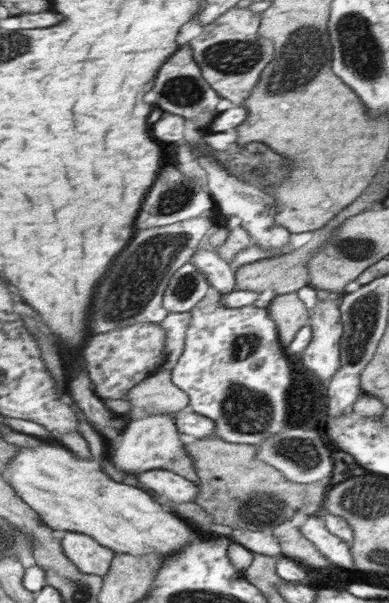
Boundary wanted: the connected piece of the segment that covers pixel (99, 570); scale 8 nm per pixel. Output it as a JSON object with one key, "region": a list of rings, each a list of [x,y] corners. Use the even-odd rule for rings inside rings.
{"region":[[[67,532],[62,543],[69,558],[82,573],[104,576],[111,571],[117,552],[105,547],[93,536],[79,532]]]}

